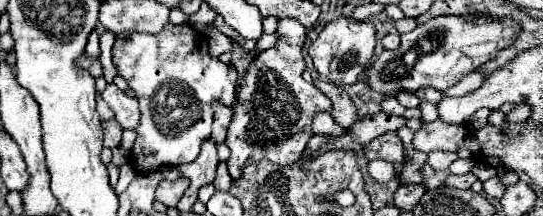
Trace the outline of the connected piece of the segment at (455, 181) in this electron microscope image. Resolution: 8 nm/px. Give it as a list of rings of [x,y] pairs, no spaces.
[[[473,173],[449,175],[449,177],[447,177],[447,185],[449,185],[449,187],[455,187],[455,189],[469,189],[475,181],[477,181],[477,177],[475,177]]]

